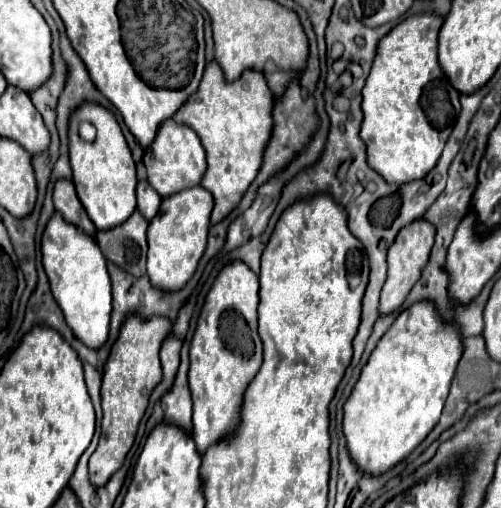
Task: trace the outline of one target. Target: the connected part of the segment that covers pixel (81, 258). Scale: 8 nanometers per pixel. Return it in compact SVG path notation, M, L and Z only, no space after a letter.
M54 213L42 235L42 263L50 281L52 295L62 309L72 333L88 349L98 351L108 341L112 313L110 275L98 245L86 233L80 233L74 225L66 223L58 213Z

